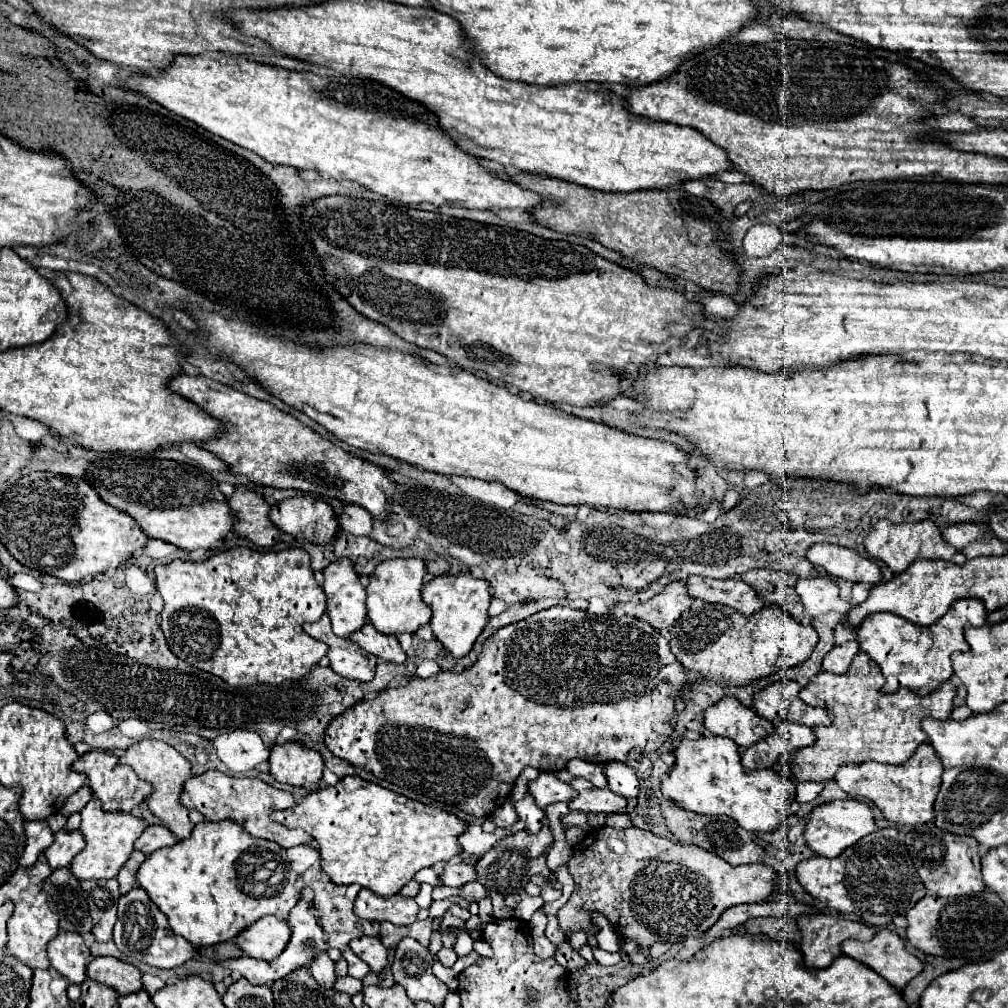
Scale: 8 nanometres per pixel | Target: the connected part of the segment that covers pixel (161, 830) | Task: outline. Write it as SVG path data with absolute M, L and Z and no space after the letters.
M149 825L141 833L141 837L135 841L135 849L143 851L145 855L151 855L153 851L157 851L161 847L171 847L175 843L177 843L177 839L165 825Z

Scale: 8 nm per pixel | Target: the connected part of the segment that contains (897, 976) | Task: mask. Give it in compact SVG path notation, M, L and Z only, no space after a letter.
M889 929L877 931L877 935L867 943L853 939L845 941L841 949L845 955L867 965L897 989L903 989L923 969L923 963L905 949L901 937Z

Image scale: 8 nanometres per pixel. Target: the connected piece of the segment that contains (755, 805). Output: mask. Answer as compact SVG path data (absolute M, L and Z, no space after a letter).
M703 735L691 741L683 737L679 747L675 747L673 755L675 755L675 765L661 781L661 793L665 799L675 801L681 809L705 815L727 815L749 831L773 831L789 815L789 805L795 801L795 783L773 769L751 771L743 767L739 761L739 747L731 739Z

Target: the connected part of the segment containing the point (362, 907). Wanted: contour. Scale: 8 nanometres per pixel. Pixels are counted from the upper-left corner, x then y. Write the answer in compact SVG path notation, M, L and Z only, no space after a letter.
M361 889L355 899L355 913L369 921L389 921L393 925L411 925L417 919L419 905L413 897L393 895L379 897L369 889Z

